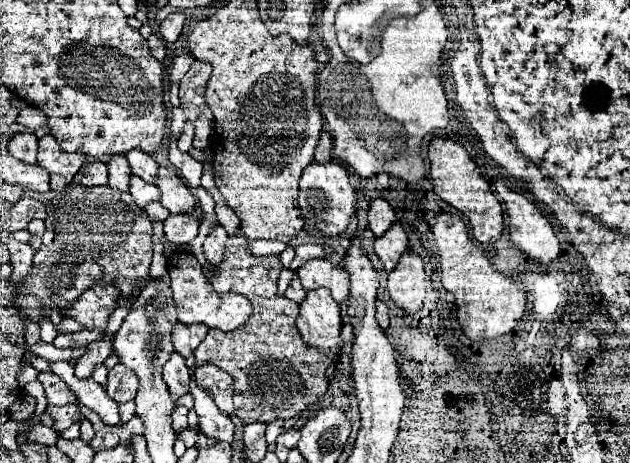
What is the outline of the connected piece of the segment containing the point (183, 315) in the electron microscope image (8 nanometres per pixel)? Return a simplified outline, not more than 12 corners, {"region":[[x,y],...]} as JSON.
{"region":[[192,253],[168,259],[178,321],[220,331],[246,325],[244,295],[214,291]]}

